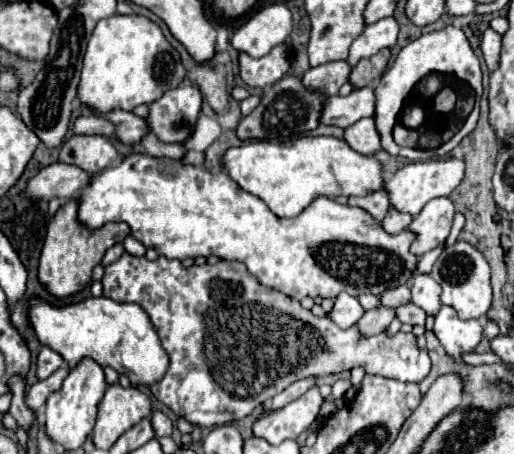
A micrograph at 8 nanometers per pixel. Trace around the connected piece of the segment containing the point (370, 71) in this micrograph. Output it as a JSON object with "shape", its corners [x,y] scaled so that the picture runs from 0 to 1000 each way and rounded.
{"shape":[[[739,110],[739,119],[728,119],[724,128],[700,132],[685,159],[681,159],[681,181],[689,194],[708,194],[708,189],[728,189],[728,181],[747,163],[751,145],[759,132],[759,110]]]}

